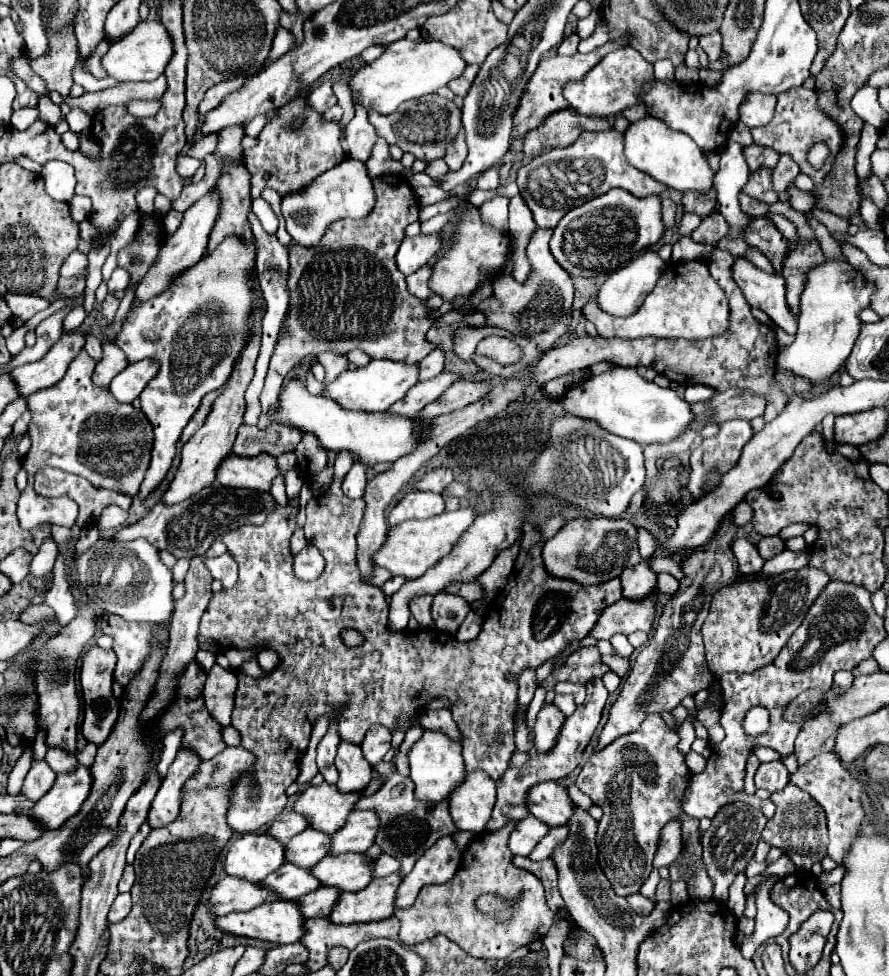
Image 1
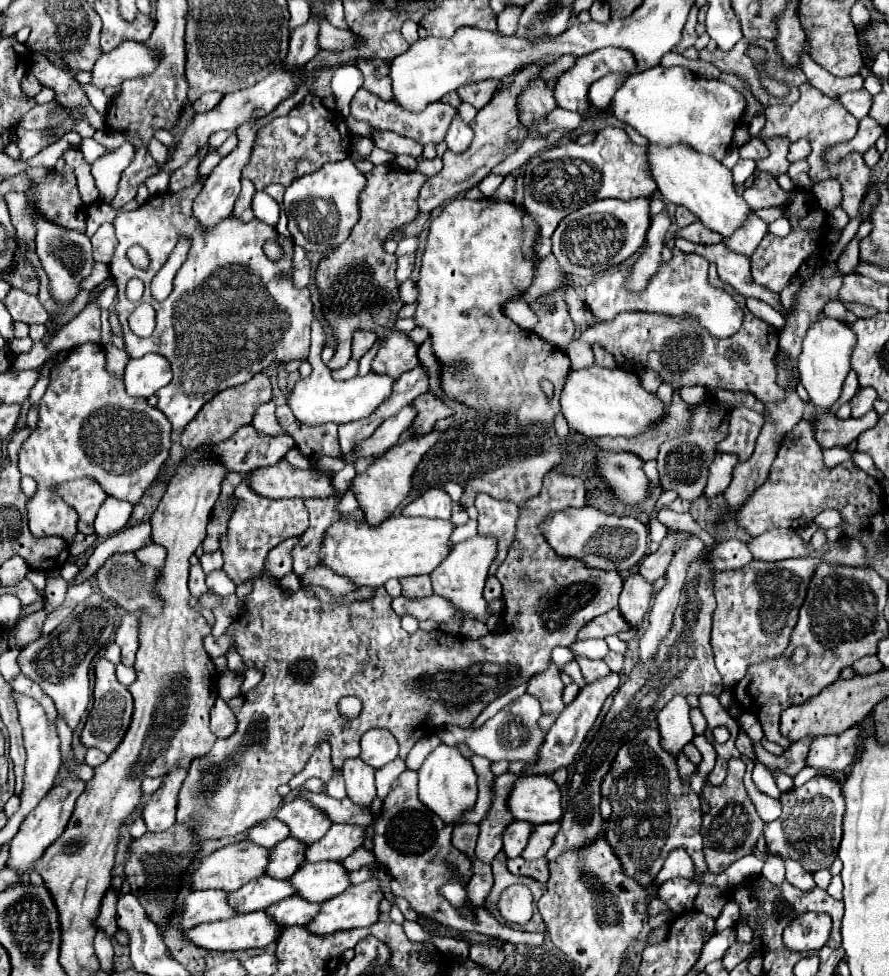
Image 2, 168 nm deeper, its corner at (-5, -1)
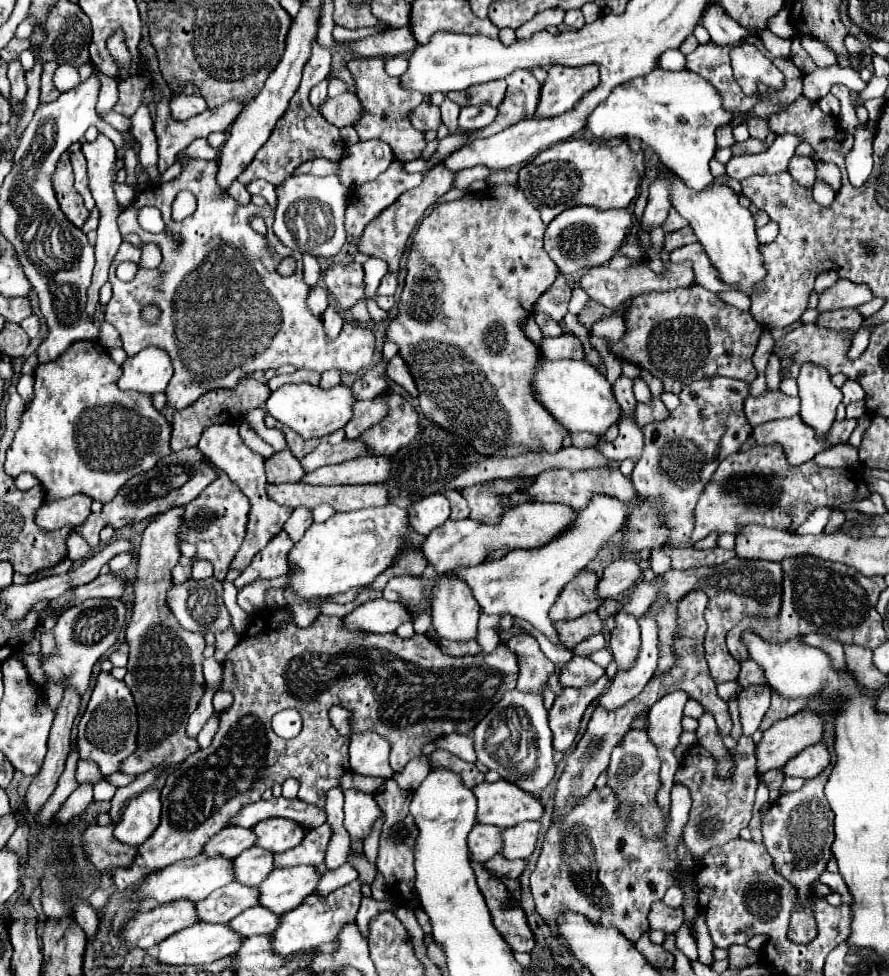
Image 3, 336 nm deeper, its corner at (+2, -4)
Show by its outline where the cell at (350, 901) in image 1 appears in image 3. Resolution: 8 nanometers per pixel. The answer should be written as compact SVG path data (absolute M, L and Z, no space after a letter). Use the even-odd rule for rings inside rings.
M358 879L336 889L336 891L332 891L326 897L322 897L318 893L308 895L308 899L304 899L304 903L300 907L296 907L296 911L288 911L282 917L280 927L272 935L274 951L280 955L292 955L298 951L316 949L322 943L332 943L346 923L356 921L356 911L360 907L360 899L362 899L362 893L360 893L360 881Z

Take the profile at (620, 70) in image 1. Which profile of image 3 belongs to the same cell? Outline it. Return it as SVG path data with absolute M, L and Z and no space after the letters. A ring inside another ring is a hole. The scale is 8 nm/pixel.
M552 65L540 91L538 117L554 117L574 107L574 103L600 83L598 65L564 67Z

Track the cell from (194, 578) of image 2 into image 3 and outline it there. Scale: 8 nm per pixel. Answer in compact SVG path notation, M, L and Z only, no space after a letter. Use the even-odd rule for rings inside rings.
M176 565L174 569L172 569L172 579L174 579L174 585L180 585L180 583L184 583L184 581L188 581L192 575L190 575L190 565Z

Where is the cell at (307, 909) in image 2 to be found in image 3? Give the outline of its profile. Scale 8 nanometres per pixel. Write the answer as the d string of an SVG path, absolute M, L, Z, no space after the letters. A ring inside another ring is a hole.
M256 905L248 911L242 911L236 919L232 919L230 927L234 931L238 931L242 937L252 937L252 935L270 935L276 931L276 927L280 925L282 917L274 915L272 911L268 911L262 905Z

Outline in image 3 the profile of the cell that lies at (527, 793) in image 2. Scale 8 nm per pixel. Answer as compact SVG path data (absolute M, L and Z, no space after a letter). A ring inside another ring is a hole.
M504 779L496 783L484 781L472 791L478 799L478 823L506 829L524 821L540 821L544 815L544 807L536 795Z

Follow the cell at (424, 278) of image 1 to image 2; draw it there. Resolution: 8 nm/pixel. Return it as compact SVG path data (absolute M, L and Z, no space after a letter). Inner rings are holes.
M407 280L399 286L399 296L403 300L403 304L413 304L417 298L417 286L413 280Z

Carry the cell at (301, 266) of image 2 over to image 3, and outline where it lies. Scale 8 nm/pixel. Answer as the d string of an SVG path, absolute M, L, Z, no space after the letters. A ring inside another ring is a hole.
M306 253L306 255L302 257L302 261L304 261L304 273L302 273L304 283L306 283L308 287L316 287L318 281L320 281L320 263L318 263L318 259Z

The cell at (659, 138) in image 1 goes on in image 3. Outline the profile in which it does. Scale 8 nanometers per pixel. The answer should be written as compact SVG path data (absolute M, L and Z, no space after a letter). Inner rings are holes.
M672 175L668 179L668 193L672 207L684 219L688 219L694 235L702 243L712 265L718 269L720 279L728 285L738 285L740 291L750 295L752 287L766 275L766 271L762 265L762 255L758 251L754 217L746 207L740 205L738 195L728 185L718 181L714 181L712 187L704 191L692 191L678 175Z

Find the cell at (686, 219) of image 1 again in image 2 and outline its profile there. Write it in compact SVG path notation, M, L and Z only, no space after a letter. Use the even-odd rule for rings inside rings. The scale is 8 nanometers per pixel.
M677 238L675 246L679 250L683 250L683 252L697 252L703 258L707 258L709 264L715 264L719 278L725 284L733 286L745 298L753 296L753 298L765 300L775 310L783 312L779 296L775 296L773 292L769 292L767 288L763 288L763 286L759 286L759 284L755 284L751 280L751 262L749 262L747 256L731 252L731 250L725 250L723 244L695 244L695 242L687 242L683 238Z

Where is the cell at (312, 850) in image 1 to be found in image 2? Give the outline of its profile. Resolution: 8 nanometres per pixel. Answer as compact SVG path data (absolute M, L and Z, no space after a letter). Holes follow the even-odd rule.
M287 838L271 848L271 860L267 864L267 876L275 876L279 880L287 880L301 864L307 844Z

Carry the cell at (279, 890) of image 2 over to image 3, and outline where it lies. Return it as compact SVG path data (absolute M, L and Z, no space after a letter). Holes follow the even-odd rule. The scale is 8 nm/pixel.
M234 881L228 883L228 887L208 895L204 903L196 903L196 911L206 923L230 923L236 915L240 915L240 911L256 907L258 899L260 891L256 887Z

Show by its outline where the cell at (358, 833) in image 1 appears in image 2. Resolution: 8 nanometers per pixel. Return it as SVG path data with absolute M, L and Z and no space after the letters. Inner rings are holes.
M331 824L327 834L307 846L305 862L335 861L347 858L357 846L363 844L365 828L351 824Z

